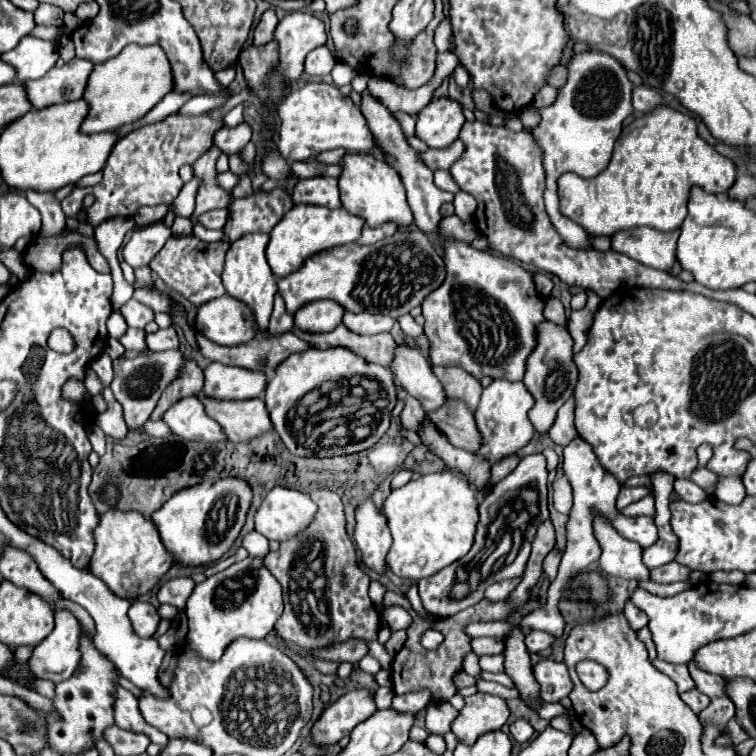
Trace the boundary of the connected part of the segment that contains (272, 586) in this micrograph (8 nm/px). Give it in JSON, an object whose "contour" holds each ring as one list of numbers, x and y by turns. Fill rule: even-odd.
{"contour":[[248,557,194,587,186,603,186,647,190,651,196,651,200,659,218,661,226,647,238,637,264,639,274,629,274,623,282,615,282,611,284,603,280,583,268,573,268,569,262,565,262,559]]}

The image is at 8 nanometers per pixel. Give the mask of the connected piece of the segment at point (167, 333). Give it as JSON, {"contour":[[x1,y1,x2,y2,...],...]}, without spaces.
{"contour":[[168,327,168,329,158,329,156,333,148,333,146,345,150,351,166,351,166,349,178,349,180,341,174,327]]}

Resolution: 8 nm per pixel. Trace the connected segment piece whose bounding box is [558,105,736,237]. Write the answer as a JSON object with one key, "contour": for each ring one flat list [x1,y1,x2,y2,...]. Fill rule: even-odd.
{"contour":[[658,105,648,115,634,119,628,127,622,129,618,143,614,147,614,155,608,167,592,177,580,179,580,175,564,173,558,179,558,195,560,195,560,213,568,219,582,225,590,235,608,235,614,231,632,229,632,227,652,227,658,231,674,231,682,225,686,217,686,201,692,185,700,185,710,193,726,193,736,179,736,165,720,155,712,145,708,145,698,135,698,121,692,115,686,115,668,105]]}

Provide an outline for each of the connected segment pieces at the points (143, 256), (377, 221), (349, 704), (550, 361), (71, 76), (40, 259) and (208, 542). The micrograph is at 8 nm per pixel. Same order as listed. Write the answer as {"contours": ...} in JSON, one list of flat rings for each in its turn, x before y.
{"contours":[[[164,221,152,223,144,229,134,229,130,241,122,249,124,261,128,265,132,265,134,269,148,265,152,261,152,257,164,247,164,243,170,235,172,235,172,231]],[[346,153,342,165,344,169,340,175,340,201,352,215,360,215,368,227,396,223,398,227,408,229,414,223,400,175,384,159,368,153]],[[358,687,354,691,344,693,338,701,328,705,320,719,312,727,314,743,324,747,330,743,338,743,342,737,350,735,352,729,368,719,376,711,374,695,366,687]],[[548,319,536,327,536,347,532,349,532,355,528,355,526,373,522,381,536,401,536,405,530,411,530,421,538,433,548,433,550,425,556,419,556,411,574,393,574,387,578,381,578,367,574,363,572,347,574,347,574,339,566,327,552,323]],[[74,57,62,67,52,67,44,77,24,81,28,99,34,109,44,109,48,105,76,101,82,97,92,63]],[[74,231,66,233,64,237,52,237,52,239,36,239,26,251,24,251,24,261,32,271,58,271,60,269,60,259,62,253,72,247,84,247,86,253,90,253,90,265,98,271,98,273,110,273,108,261,100,255,96,241,94,239,86,239]],[[240,479,204,481,200,485,182,489,172,495,154,515,152,521,160,533,164,547,172,553,176,563,198,567,218,561,236,541,248,507,252,501,250,487]]]}

